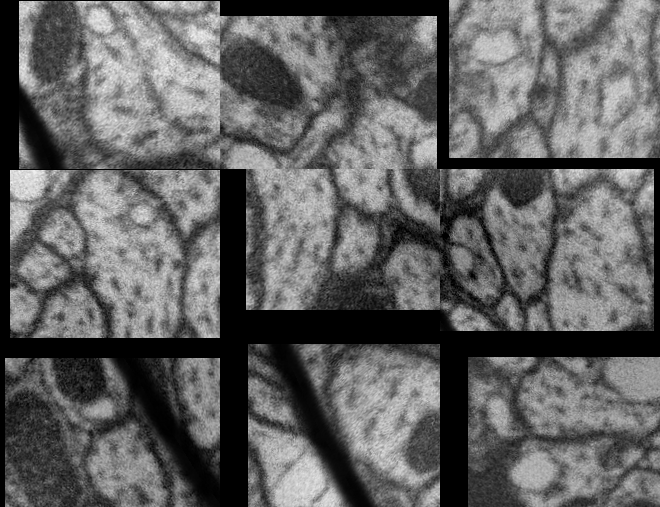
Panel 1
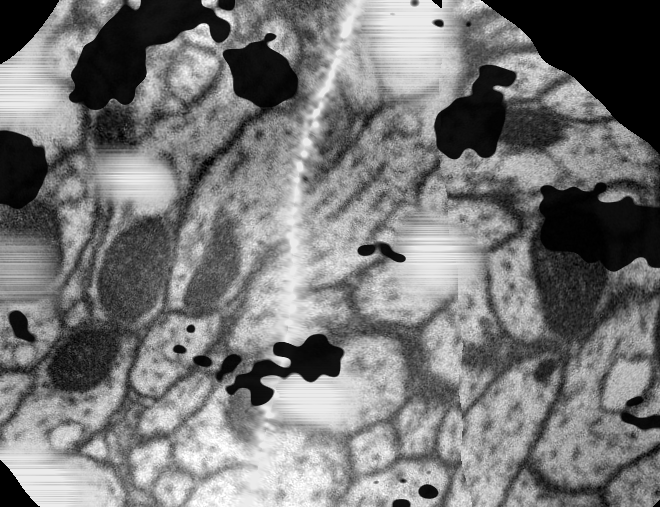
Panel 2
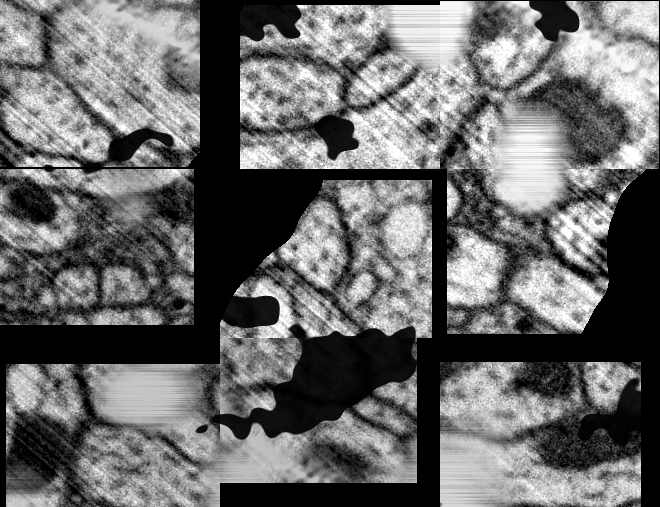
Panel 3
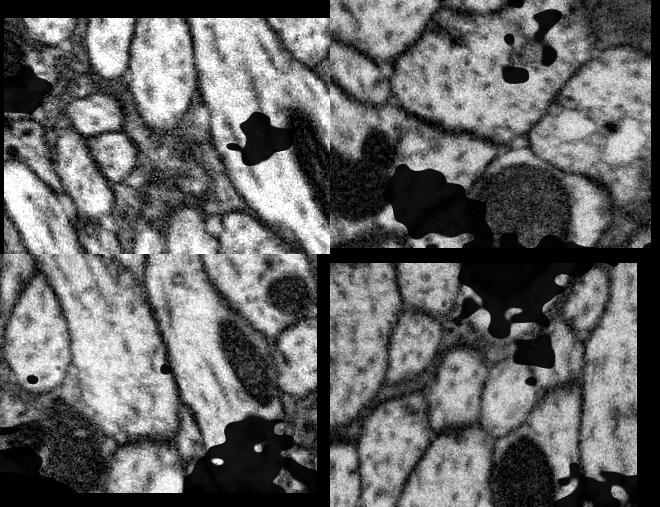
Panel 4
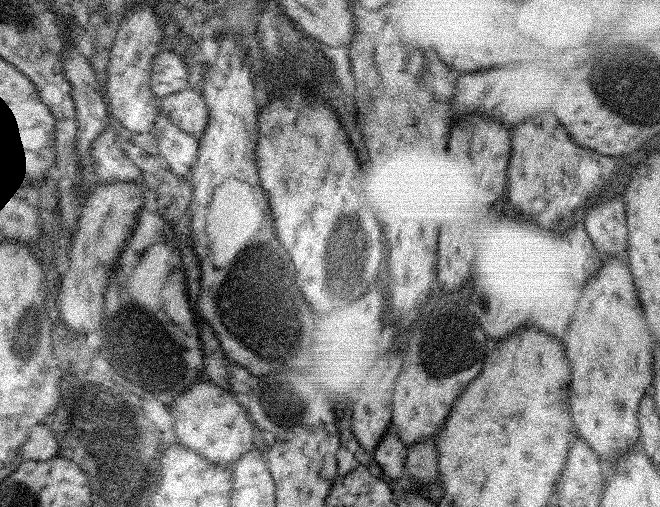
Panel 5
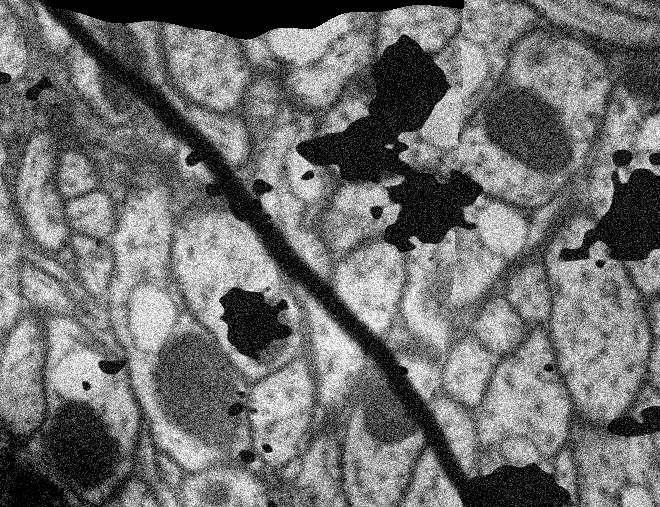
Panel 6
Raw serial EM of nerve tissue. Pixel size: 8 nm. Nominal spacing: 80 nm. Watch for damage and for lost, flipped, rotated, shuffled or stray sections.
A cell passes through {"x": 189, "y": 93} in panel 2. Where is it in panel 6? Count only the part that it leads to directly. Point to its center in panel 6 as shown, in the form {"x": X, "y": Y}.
{"x": 92, "y": 215}

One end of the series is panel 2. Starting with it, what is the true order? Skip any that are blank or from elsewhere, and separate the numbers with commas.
2, 5, 6, 1, 3, 4

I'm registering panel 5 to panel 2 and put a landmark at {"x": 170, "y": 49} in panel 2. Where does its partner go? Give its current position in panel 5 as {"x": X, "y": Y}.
{"x": 167, "y": 105}

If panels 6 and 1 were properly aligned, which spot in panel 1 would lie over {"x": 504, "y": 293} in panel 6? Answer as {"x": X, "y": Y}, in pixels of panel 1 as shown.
{"x": 32, "y": 228}

